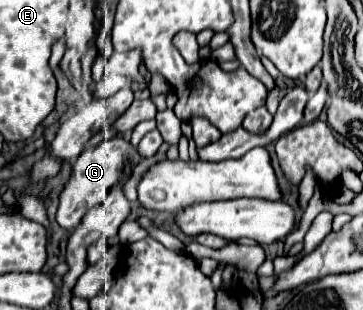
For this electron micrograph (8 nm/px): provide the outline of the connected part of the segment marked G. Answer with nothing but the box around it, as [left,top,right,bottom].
[57,136,143,230]

